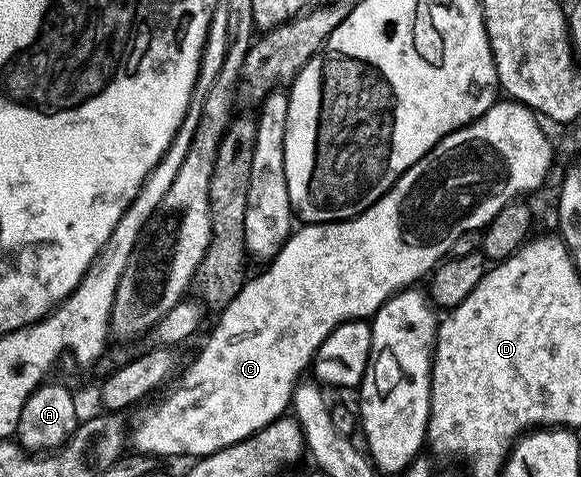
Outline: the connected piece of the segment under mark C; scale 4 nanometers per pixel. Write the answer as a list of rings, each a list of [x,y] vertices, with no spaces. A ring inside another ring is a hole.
[[[499,100],[494,106],[490,106],[476,122],[470,122],[467,126],[462,126],[460,130],[455,130],[451,134],[445,135],[433,149],[417,164],[410,166],[399,179],[384,192],[376,202],[365,212],[361,212],[356,218],[347,218],[343,222],[312,222],[300,225],[287,237],[287,242],[274,258],[266,263],[267,270],[263,270],[259,275],[248,277],[244,282],[241,292],[233,296],[233,300],[228,306],[222,307],[219,323],[211,330],[211,335],[207,338],[207,343],[203,346],[203,351],[192,360],[187,371],[183,375],[178,375],[179,383],[160,400],[156,406],[151,406],[148,410],[140,409],[139,415],[135,418],[135,427],[130,427],[129,442],[138,453],[158,456],[160,459],[167,458],[170,454],[192,454],[192,459],[198,460],[206,455],[215,454],[221,448],[232,446],[238,442],[244,442],[249,436],[253,436],[261,428],[265,428],[270,422],[277,418],[284,417],[285,411],[291,405],[291,395],[294,393],[297,383],[300,381],[303,369],[312,365],[315,354],[319,351],[319,345],[326,340],[329,332],[333,332],[342,322],[353,322],[356,320],[367,320],[375,315],[384,304],[390,300],[391,295],[398,294],[400,290],[414,287],[419,277],[430,275],[431,271],[451,254],[453,244],[457,236],[465,236],[465,232],[470,230],[482,231],[484,226],[505,208],[505,204],[522,199],[523,194],[530,190],[535,190],[547,178],[547,173],[551,170],[551,142],[547,139],[547,134],[543,131],[544,123],[540,121],[534,110],[530,110],[522,102],[514,100]]]

